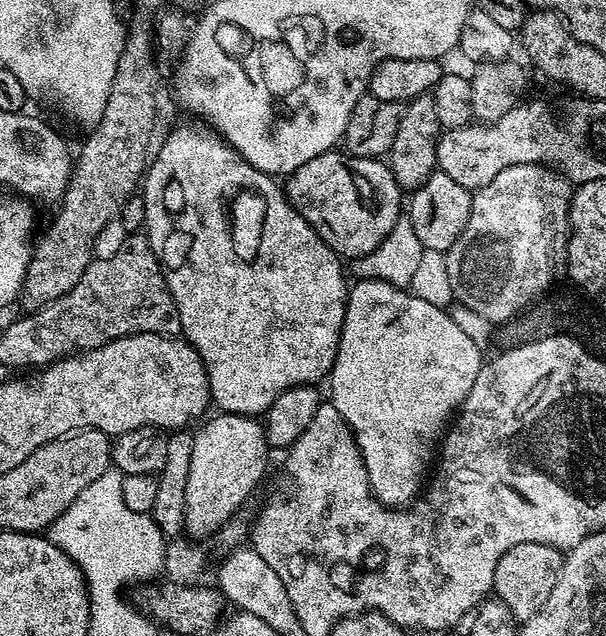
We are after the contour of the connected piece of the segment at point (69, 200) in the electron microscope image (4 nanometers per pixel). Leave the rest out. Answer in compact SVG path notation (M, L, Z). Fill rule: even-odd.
M153 21L129 23L106 110L89 131L92 133L81 146L80 157L79 154L75 157L74 171L59 205L60 213L53 218L41 242L39 239L35 245L22 285L22 304L24 300L28 307L25 309L45 308L78 286L82 274L86 274L92 265L96 239L119 214L124 199L135 188L137 191L141 187L154 156L156 131L160 128L160 107L164 104L164 80L160 77L159 66L154 55Z

